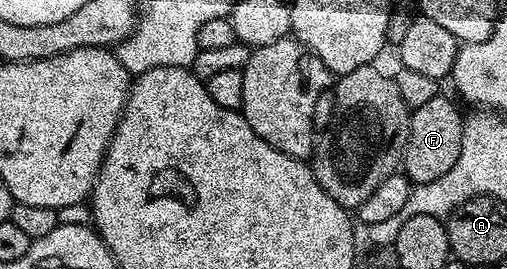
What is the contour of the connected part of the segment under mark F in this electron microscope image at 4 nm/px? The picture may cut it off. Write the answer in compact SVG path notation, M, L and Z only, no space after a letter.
M440 92L436 93L434 100L422 104L422 108L411 111L408 139L402 159L403 173L407 174L411 182L417 186L430 184L438 180L438 176L446 176L446 172L454 168L458 152L462 152L465 121L465 115L460 115L459 108Z

